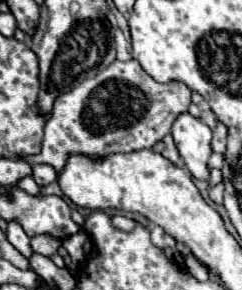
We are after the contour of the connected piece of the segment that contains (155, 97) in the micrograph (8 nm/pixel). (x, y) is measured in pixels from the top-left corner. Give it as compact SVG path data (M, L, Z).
M135 59L115 61L97 77L85 79L55 101L53 113L45 123L43 149L23 161L29 165L47 163L55 171L63 171L71 155L103 159L115 153L151 149L171 131L177 115L185 113L189 105L191 91L185 83L171 81L163 85L147 75Z

